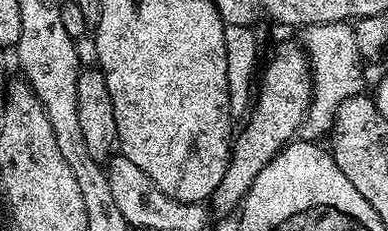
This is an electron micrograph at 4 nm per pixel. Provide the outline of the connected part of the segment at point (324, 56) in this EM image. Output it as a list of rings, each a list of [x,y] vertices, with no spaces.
[[[349,22],[311,25],[303,33],[302,45],[312,69],[312,99],[302,133],[307,140],[316,141],[331,130],[340,105],[363,92],[364,61],[359,55],[354,29]]]

